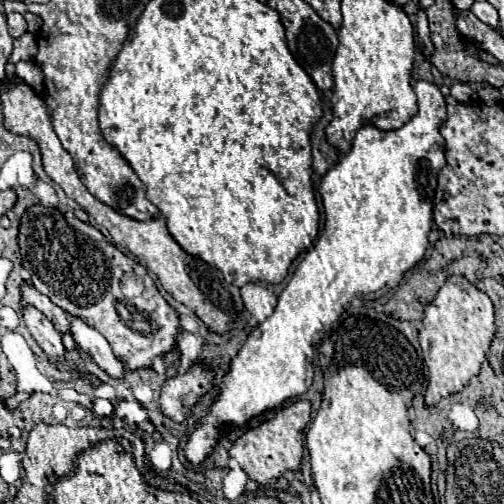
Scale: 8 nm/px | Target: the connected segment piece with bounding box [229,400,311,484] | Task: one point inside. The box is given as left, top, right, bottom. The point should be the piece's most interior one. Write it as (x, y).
(275, 447)

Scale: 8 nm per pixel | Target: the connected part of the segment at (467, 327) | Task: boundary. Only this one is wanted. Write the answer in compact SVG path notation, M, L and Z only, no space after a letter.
M451 276L437 292L435 300L427 306L423 316L423 330L419 332L423 362L429 370L425 406L435 406L441 398L461 392L469 380L479 374L493 336L495 318L489 296L469 284L469 280L463 276Z

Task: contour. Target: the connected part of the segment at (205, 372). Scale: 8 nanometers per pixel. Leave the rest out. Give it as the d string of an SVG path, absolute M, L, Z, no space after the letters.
M193 364L183 376L167 380L159 396L161 412L173 422L183 422L199 396L211 388L211 380L213 370L205 364Z

